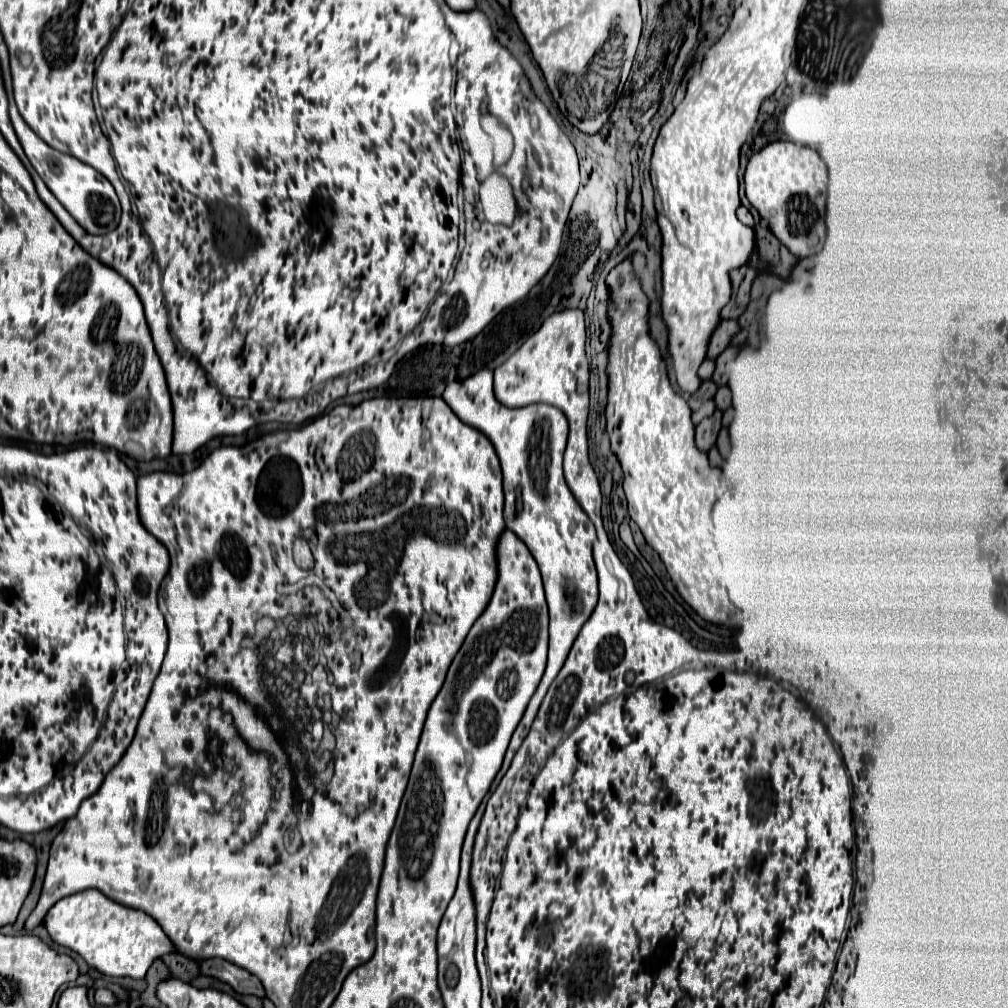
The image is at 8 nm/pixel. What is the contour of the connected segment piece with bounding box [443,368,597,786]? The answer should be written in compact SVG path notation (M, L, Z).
M489 368L479 370L477 374L469 376L465 382L451 382L445 392L443 392L443 400L449 404L449 408L461 418L461 422L477 428L479 432L483 432L495 446L497 456L501 460L501 468L503 468L503 490L505 490L505 524L511 532L515 532L529 548L529 552L533 554L533 558L539 564L541 576L543 576L543 586L545 586L545 596L547 596L547 604L549 604L549 616L551 616L551 624L549 624L549 662L547 662L547 670L543 674L543 680L537 688L537 692L533 694L525 716L521 718L511 744L507 748L505 754L505 762L503 768L497 776L497 780L493 782L493 786L499 782L499 778L503 776L503 772L509 768L517 748L521 746L523 738L527 736L531 722L539 710L539 704L549 688L549 684L555 680L555 676L559 674L573 640L577 638L581 626L589 620L593 608L597 605L597 571L593 564L593 556L591 556L591 542L595 540L595 526L593 522L587 518L587 514L579 508L577 500L573 498L571 490L565 484L563 478L563 452L565 452L565 444L567 444L567 418L565 414L549 404L531 404L525 408L507 408L503 406L495 394L493 394L493 372Z

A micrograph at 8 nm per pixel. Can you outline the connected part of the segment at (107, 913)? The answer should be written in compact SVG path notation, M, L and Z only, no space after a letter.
M83 890L61 898L47 912L45 928L57 944L77 952L91 968L107 976L141 980L155 960L175 952L169 936L165 936L161 926L149 914L121 906L97 890Z

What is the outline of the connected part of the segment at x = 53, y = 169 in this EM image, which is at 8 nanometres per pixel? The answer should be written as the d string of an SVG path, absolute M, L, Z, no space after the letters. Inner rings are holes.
M9 96L9 114L11 114L13 128L17 132L17 138L23 146L29 162L33 164L37 174L43 178L47 188L55 194L55 198L65 206L65 210L89 234L107 234L107 232L111 232L119 224L119 218L121 218L121 204L119 204L119 198L117 198L115 188L111 186L111 182L103 174L93 170L91 166L85 166L83 162L77 162L77 158L61 154L61 152L53 150L51 146L45 146L45 142L41 142L41 138L37 138L37 134L33 134L33 130L29 130L27 122L21 118L21 114L19 114L19 110L13 102L13 96Z

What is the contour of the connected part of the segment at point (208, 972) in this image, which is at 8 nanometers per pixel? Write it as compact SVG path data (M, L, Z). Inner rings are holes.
M209 958L199 962L199 970L203 976L213 976L225 984L229 984L237 994L251 994L257 998L265 998L263 984L259 978L249 974L247 970L223 960L223 958Z

